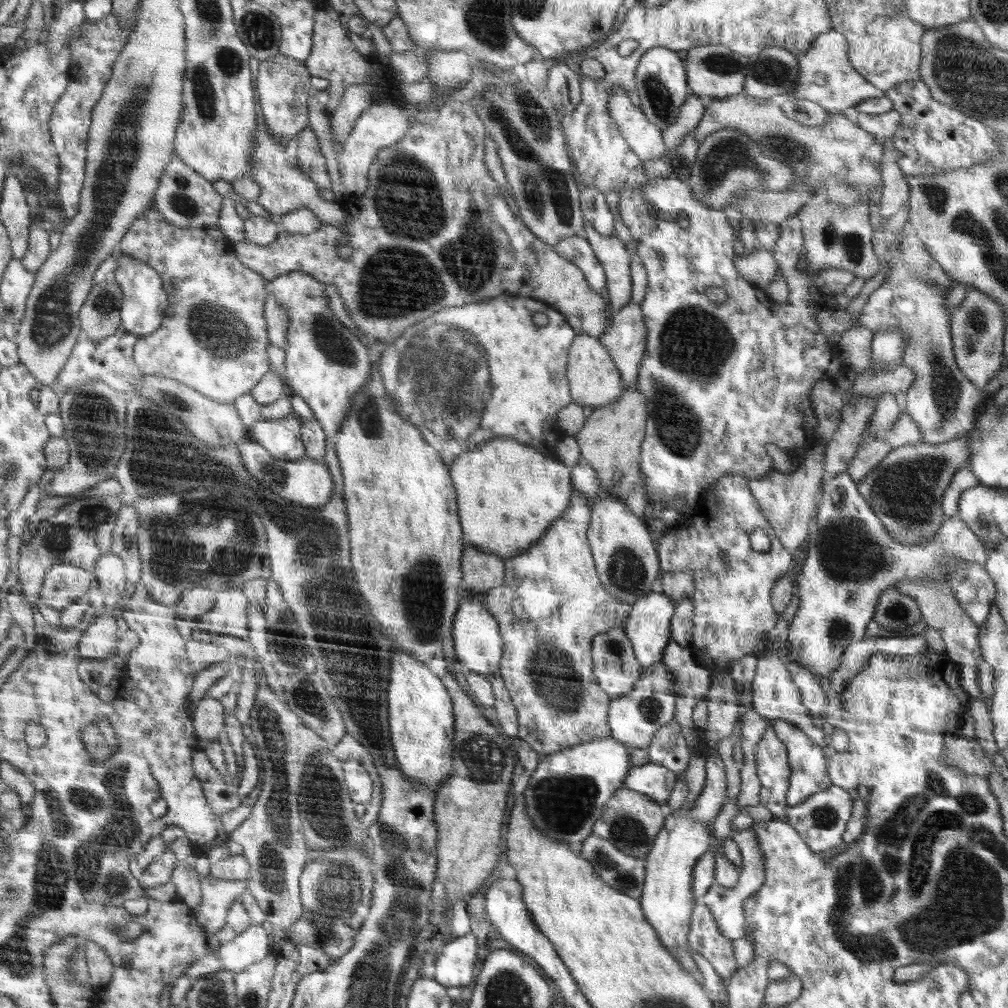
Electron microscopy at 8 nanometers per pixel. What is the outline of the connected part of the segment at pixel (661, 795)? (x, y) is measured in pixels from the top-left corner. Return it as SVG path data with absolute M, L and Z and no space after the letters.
M647 763L632 768L620 788L646 794L652 801L664 806L677 781L677 774L668 768Z

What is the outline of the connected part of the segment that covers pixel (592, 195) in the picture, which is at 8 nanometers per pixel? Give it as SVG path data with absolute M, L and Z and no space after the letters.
M586 186L579 196L584 220L594 228L594 231L604 237L614 236L613 223L615 216L610 213L605 194L593 186Z

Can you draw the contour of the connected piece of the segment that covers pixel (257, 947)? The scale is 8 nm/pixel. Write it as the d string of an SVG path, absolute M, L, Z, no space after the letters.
M251 925L238 937L218 947L223 969L238 972L273 953L270 931L266 925Z

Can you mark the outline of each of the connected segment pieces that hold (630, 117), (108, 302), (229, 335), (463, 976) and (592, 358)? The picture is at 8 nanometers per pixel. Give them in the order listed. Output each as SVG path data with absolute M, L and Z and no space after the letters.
M623 88L611 93L611 117L630 147L643 162L658 160L666 151L661 130L650 124L640 107L634 106Z
M116 281L96 284L83 308L79 310L82 332L89 339L102 341L120 329L122 297Z
M156 210L144 214L123 238L116 253L148 263L158 272L168 306L160 328L139 337L133 360L143 374L160 375L192 387L218 402L232 402L251 392L271 368L266 319L266 282L255 270L240 262L234 243L215 240L204 230L184 230L167 223Z
M466 934L462 938L456 938L444 945L444 952L436 956L436 974L434 979L442 986L466 986L470 982L476 982L480 977L480 938L474 938L474 934Z
M586 333L575 336L572 346L572 366L568 366L568 378L571 379L571 399L574 403L594 408L612 405L622 394L624 386L622 375L611 356L608 356L607 348L604 348L598 337Z

